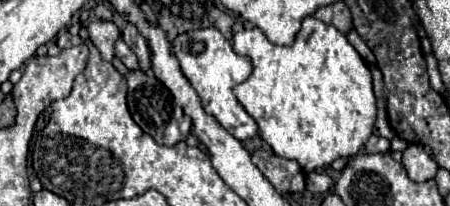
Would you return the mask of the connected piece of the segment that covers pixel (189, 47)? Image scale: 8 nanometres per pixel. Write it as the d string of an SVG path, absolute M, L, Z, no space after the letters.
M215 27L179 35L173 41L173 53L179 59L183 75L189 79L193 89L199 93L205 111L211 113L235 139L245 141L245 139L255 137L259 131L257 123L233 95L233 87L243 83L251 75L251 71L253 71L251 61L243 55L237 55L231 47L231 43Z

